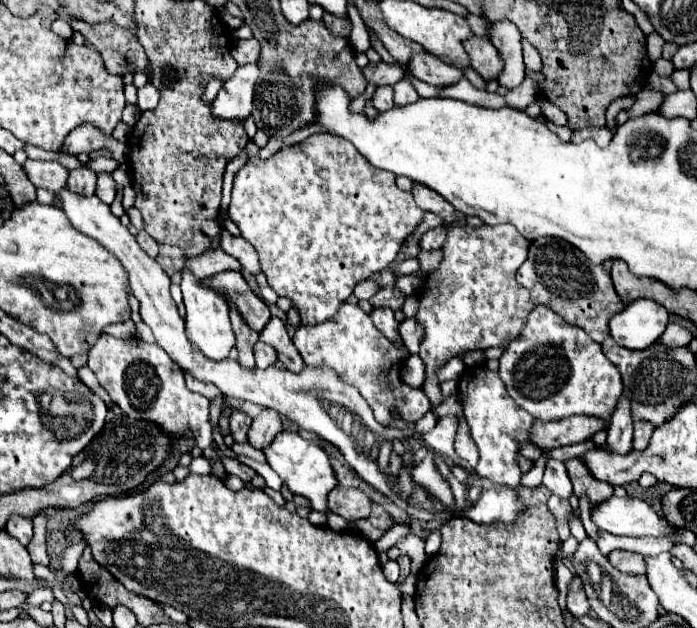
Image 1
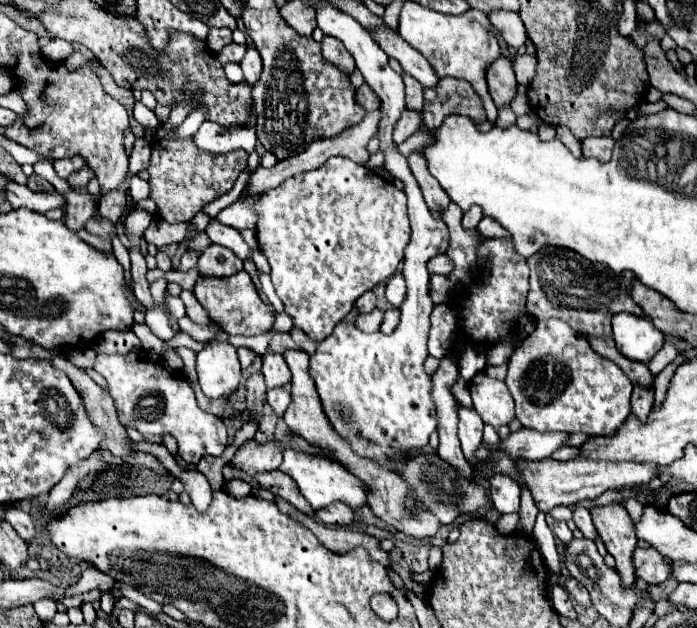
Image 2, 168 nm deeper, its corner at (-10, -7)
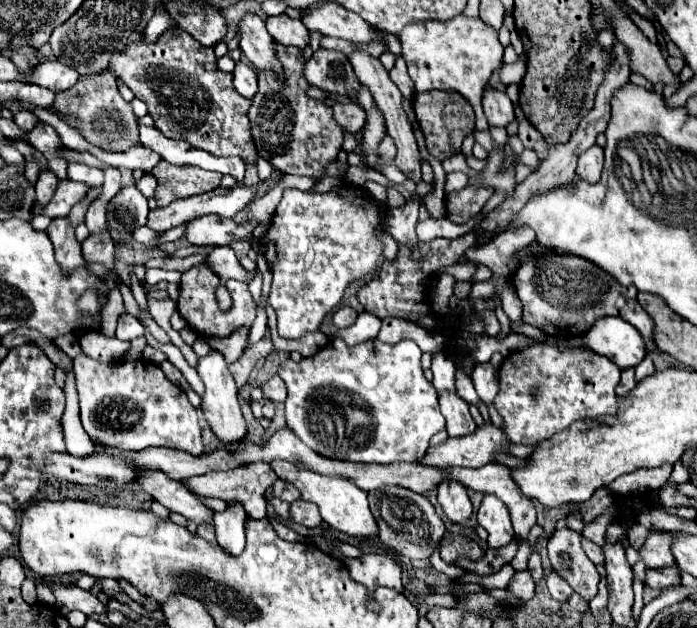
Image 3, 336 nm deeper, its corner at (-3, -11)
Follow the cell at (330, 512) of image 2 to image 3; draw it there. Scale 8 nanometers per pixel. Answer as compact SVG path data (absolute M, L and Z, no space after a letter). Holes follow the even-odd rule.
M303 499L291 503L289 515L291 515L293 523L303 525L303 527L317 527L323 521L317 507L313 503L309 503L309 501L303 501Z

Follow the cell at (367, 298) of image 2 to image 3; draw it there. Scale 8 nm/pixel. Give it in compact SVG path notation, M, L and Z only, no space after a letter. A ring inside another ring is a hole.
M339 307L335 313L333 313L333 325L337 329L343 329L343 327L349 327L353 325L357 319L357 311L351 309L351 307Z

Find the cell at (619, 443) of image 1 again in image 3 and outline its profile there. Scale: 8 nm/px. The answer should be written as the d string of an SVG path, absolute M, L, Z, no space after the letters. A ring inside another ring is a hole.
M625 369L621 373L621 381L617 385L617 395L627 395L631 389L635 389L637 381L635 381L635 371L633 369Z

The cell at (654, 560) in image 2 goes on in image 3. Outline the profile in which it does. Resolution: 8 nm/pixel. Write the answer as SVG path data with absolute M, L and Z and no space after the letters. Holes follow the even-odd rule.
M651 531L649 533L647 541L639 549L641 561L645 561L647 569L675 565L675 559L671 553L673 535L675 535L675 531Z

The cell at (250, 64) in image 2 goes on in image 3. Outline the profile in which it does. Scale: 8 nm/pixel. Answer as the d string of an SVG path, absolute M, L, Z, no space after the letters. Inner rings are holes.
M237 63L233 71L233 85L239 95L253 99L253 95L257 93L257 71L243 63Z

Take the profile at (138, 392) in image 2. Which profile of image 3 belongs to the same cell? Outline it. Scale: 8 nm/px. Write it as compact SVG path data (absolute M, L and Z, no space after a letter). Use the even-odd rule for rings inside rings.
M87 355L73 361L81 425L93 443L109 443L121 451L141 451L145 447L171 447L191 455L203 455L197 411L183 389L173 385L163 371L145 359L101 363Z

